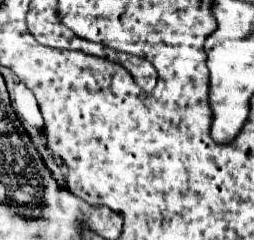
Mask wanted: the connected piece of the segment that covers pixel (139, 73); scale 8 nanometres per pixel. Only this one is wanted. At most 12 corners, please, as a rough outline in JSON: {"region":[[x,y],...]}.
{"region":[[74,36],[70,49],[107,58],[132,74],[144,92],[156,86],[156,70],[144,58]]}

